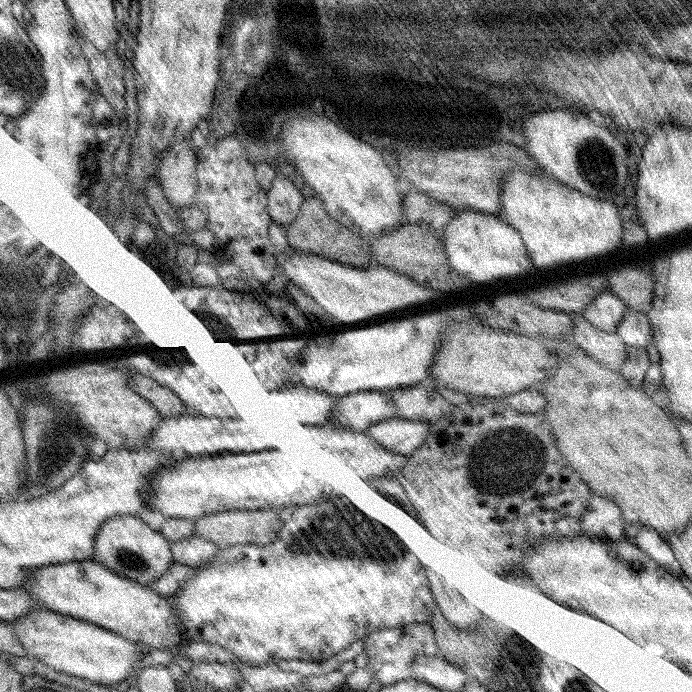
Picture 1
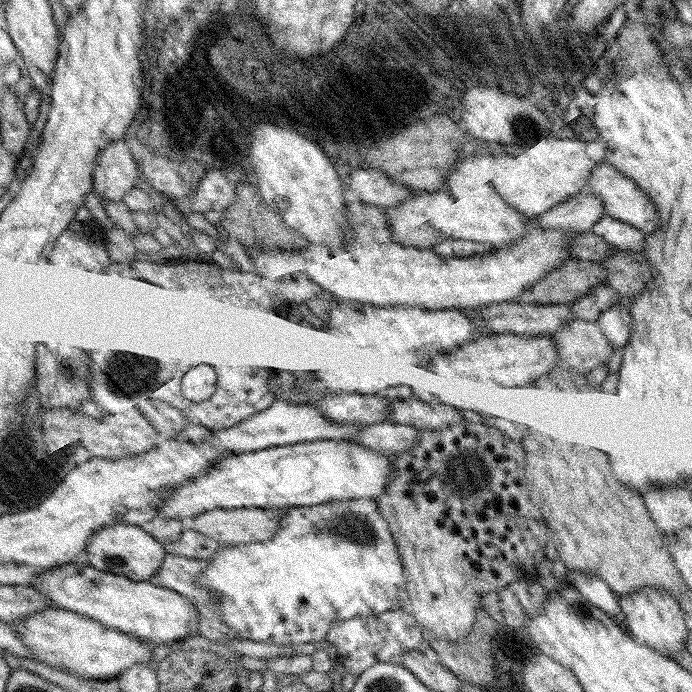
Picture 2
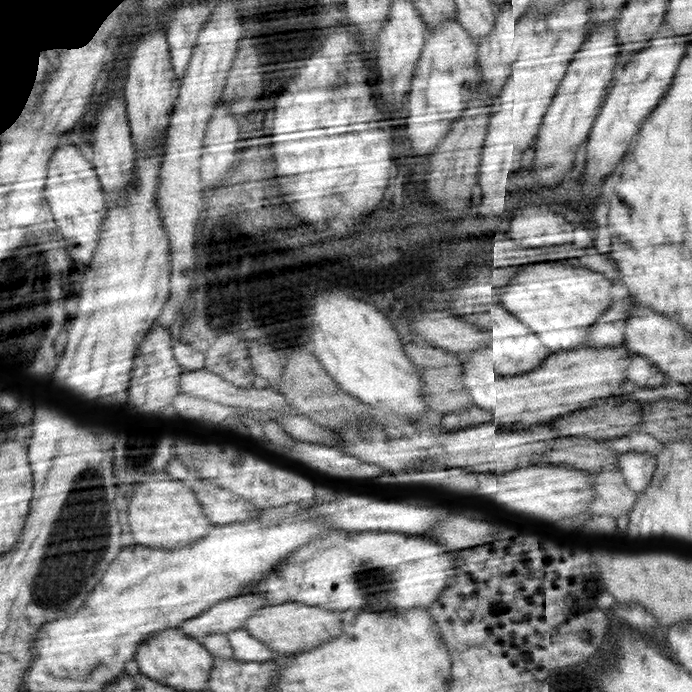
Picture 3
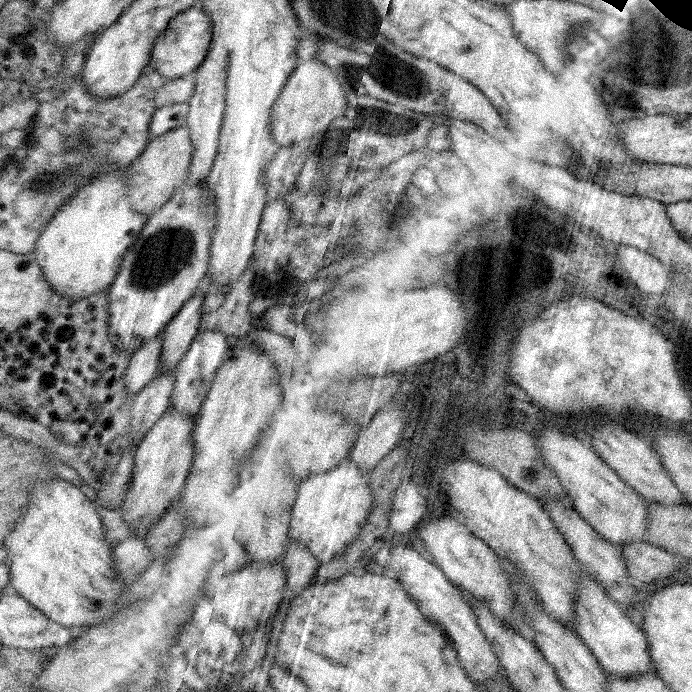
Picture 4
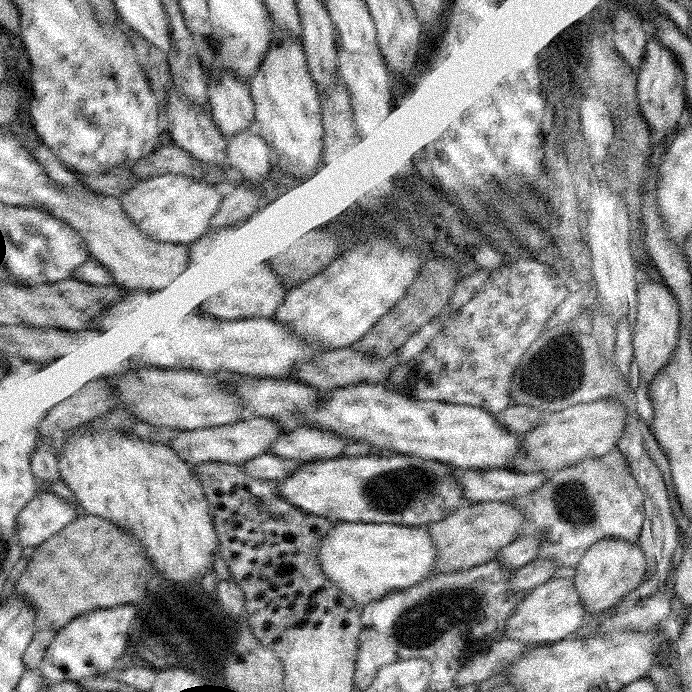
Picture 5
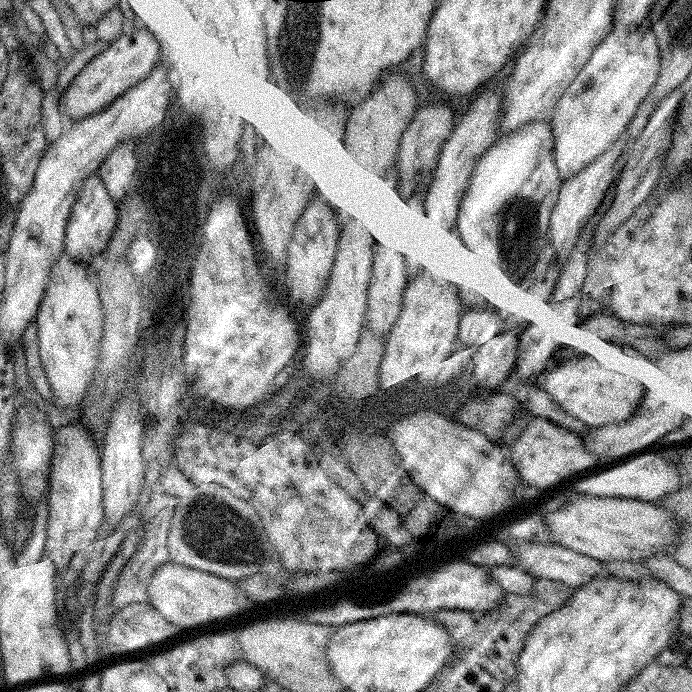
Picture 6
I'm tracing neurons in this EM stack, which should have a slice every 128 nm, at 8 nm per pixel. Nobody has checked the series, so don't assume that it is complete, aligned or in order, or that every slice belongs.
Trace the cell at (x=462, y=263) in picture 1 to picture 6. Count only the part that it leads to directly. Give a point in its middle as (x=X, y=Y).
(x=549, y=457)

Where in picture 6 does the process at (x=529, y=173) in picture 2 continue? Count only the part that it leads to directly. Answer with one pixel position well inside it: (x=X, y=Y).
(x=601, y=391)

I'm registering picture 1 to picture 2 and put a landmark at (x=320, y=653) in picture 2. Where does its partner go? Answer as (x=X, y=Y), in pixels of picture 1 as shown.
(x=337, y=671)

